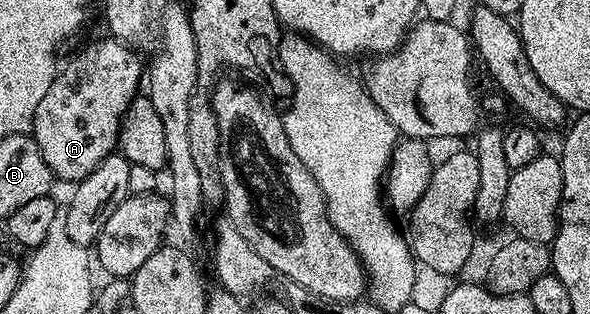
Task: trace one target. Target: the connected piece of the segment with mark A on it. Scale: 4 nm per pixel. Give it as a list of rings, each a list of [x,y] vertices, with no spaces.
[[[106,36],[95,46],[84,47],[63,70],[61,67],[54,75],[52,88],[44,92],[44,100],[40,100],[36,108],[32,135],[55,179],[63,178],[69,184],[77,184],[88,176],[88,172],[92,172],[92,168],[96,168],[96,164],[100,164],[100,160],[115,153],[122,117],[132,100],[139,97],[138,85],[144,82],[144,64],[142,68],[141,62],[129,50],[127,43]]]

